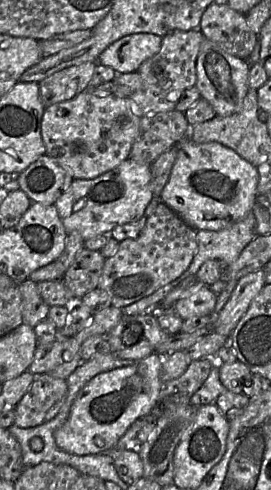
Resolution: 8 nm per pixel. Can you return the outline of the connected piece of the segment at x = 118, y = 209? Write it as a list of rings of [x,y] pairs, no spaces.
[[[126,159],[116,168],[94,178],[73,179],[68,189],[57,199],[55,206],[67,233],[78,232],[85,240],[98,235],[109,235],[118,225],[140,220],[154,197],[150,166]]]

